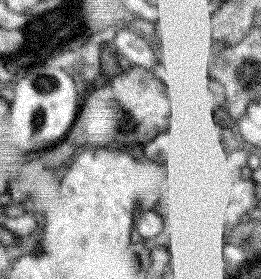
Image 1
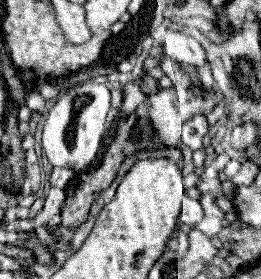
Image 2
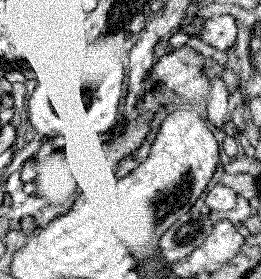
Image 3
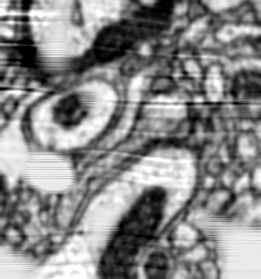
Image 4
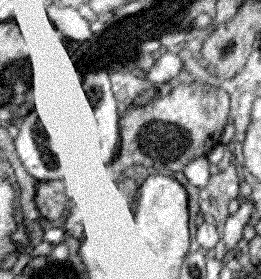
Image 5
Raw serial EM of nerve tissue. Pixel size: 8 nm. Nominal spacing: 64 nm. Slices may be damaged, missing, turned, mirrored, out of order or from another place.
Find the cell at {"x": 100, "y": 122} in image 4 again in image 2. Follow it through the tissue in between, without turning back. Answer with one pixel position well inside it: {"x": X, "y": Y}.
{"x": 75, "y": 129}

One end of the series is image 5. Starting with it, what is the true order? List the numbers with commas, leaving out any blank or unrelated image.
5, 1, 2, 3, 4

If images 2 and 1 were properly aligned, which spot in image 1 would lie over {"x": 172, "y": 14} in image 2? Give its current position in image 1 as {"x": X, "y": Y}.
{"x": 135, "y": 18}

